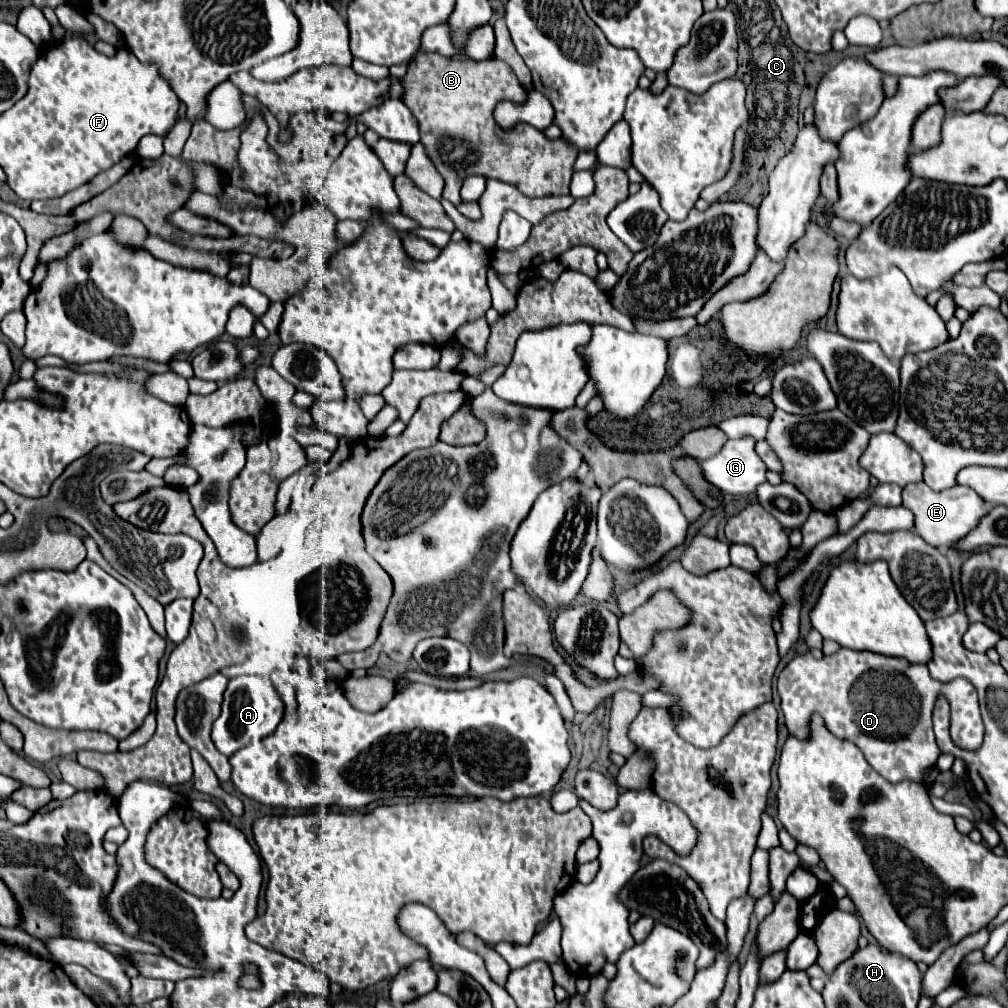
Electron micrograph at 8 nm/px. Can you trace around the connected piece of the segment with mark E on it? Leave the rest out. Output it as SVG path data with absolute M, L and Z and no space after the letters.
M925 482L907 484L907 488L903 488L903 506L909 506L913 510L915 530L927 544L933 544L935 548L949 548L957 540L967 536L989 512L985 500L969 486L953 486L941 492L933 492Z

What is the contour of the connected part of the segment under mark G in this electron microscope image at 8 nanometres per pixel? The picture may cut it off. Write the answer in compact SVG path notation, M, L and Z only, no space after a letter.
M741 436L737 440L727 440L727 444L721 448L721 452L717 456L701 462L701 468L703 468L705 478L713 486L717 486L721 492L733 494L733 496L751 494L757 490L757 486L767 482L767 476L765 476L767 466L759 458L759 454L755 452L755 438L753 436Z

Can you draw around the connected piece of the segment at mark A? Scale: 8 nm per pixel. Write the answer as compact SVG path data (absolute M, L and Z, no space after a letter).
M237 676L231 678L223 694L221 716L213 724L213 744L225 756L231 756L245 744L269 736L283 718L283 700L279 698L273 682L265 676Z

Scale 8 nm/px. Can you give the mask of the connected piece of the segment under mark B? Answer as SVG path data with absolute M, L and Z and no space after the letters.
M417 52L413 60L409 62L407 74L401 78L403 84L403 102L411 108L415 118L419 120L421 130L421 142L425 144L425 150L437 170L445 176L445 192L443 198L451 204L461 204L461 184L467 176L481 174L485 178L495 178L520 187L531 187L531 196L544 197L549 195L566 195L569 192L569 180L573 174L573 162L577 156L577 150L567 144L565 140L547 140L541 130L519 124L509 132L501 132L493 120L493 108L499 100L525 100L527 92L519 84L517 76L513 76L513 70L497 58L487 58L481 62L473 60L449 60L435 52Z

